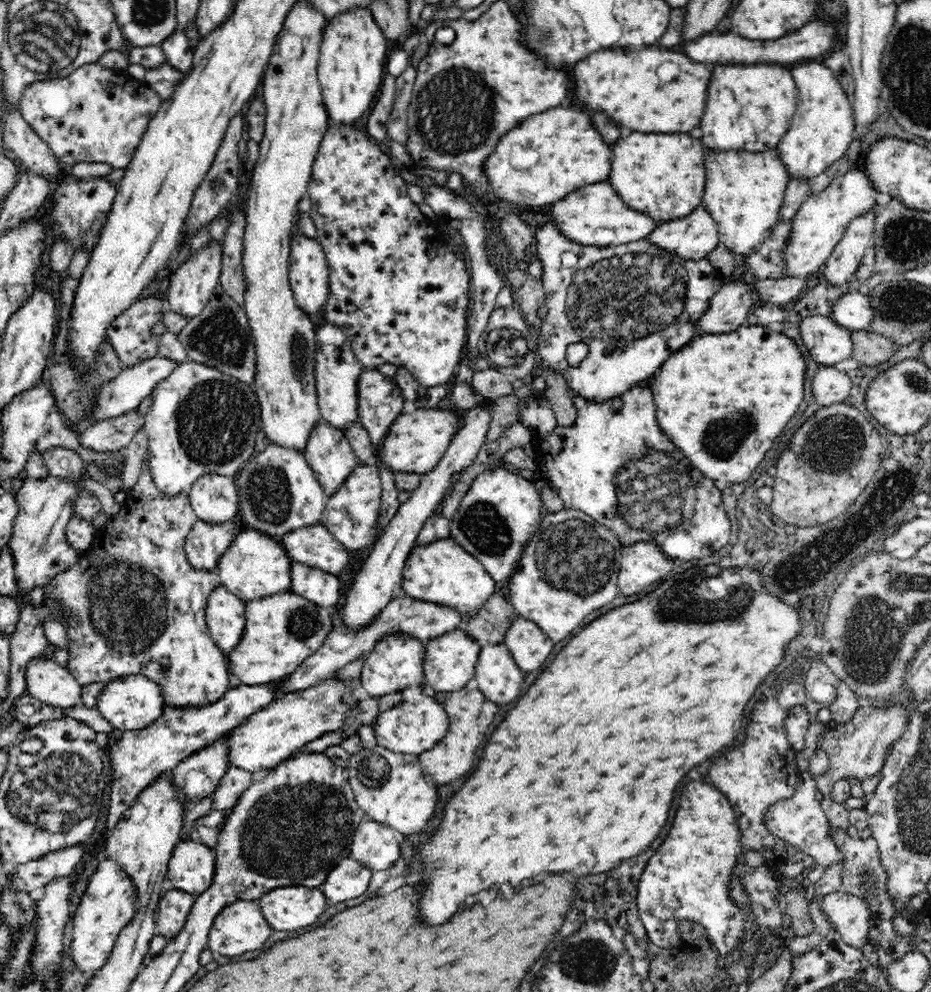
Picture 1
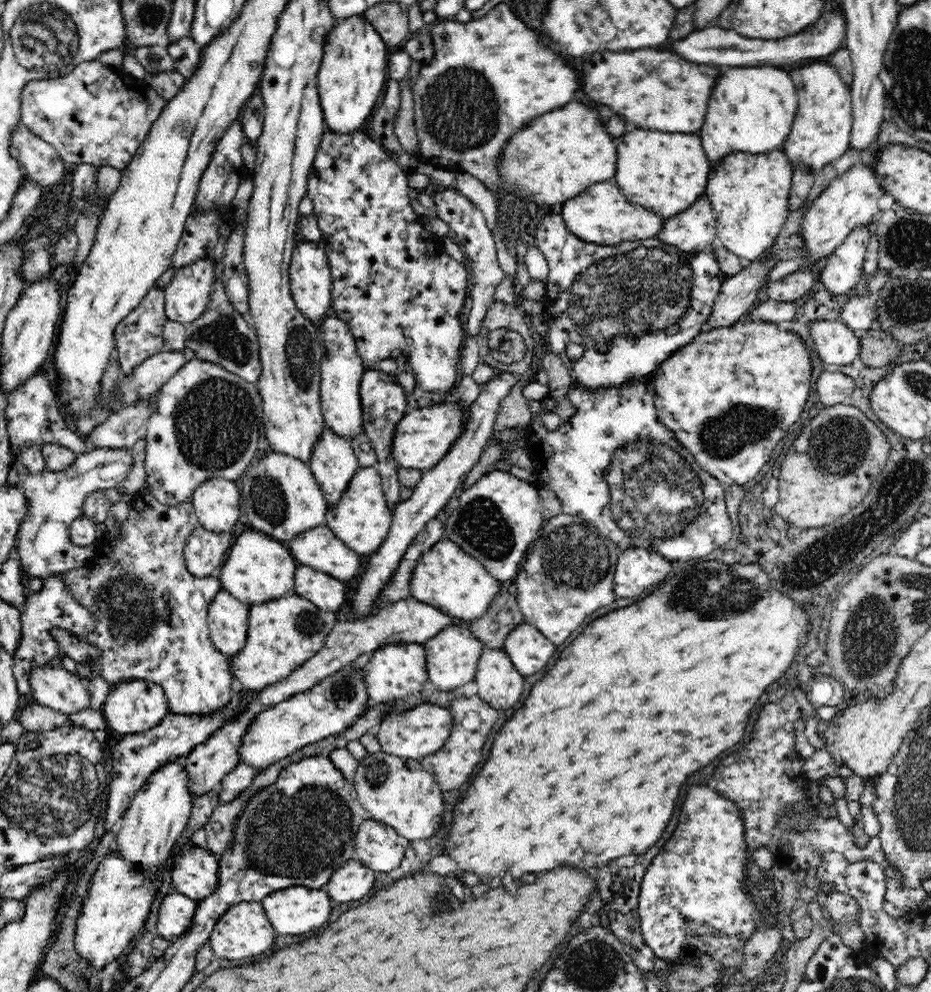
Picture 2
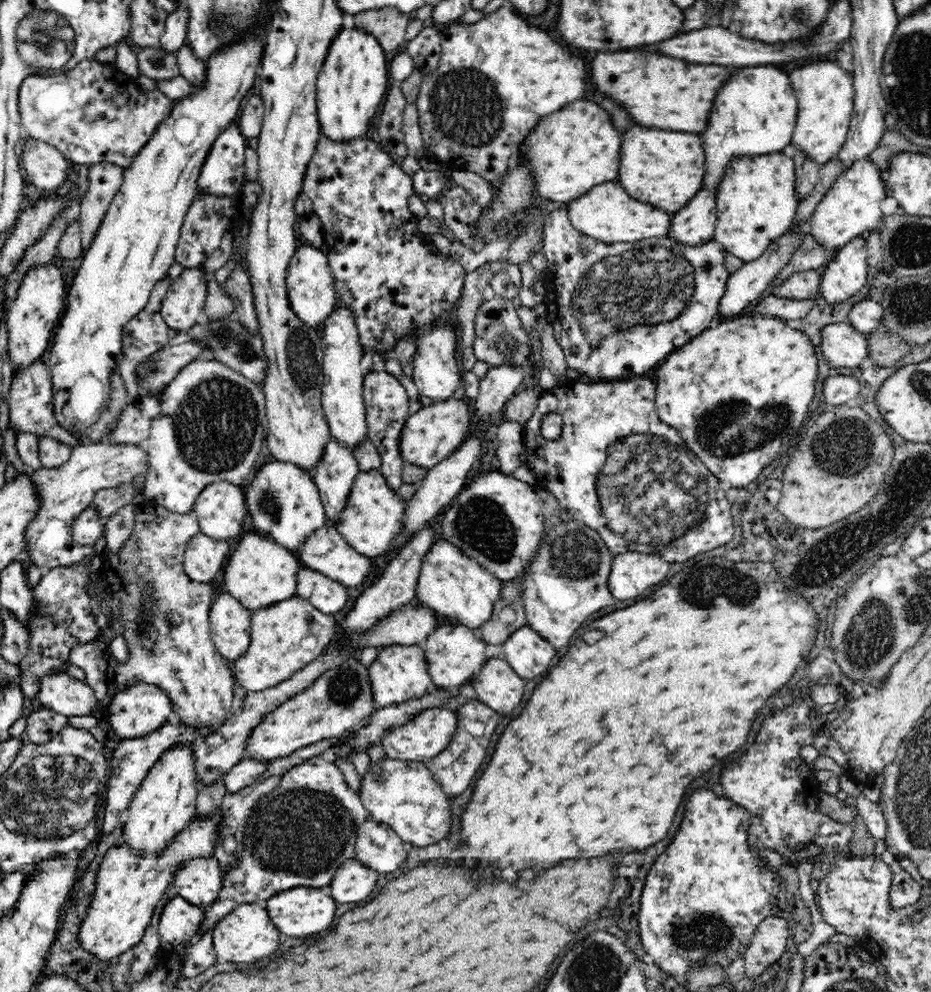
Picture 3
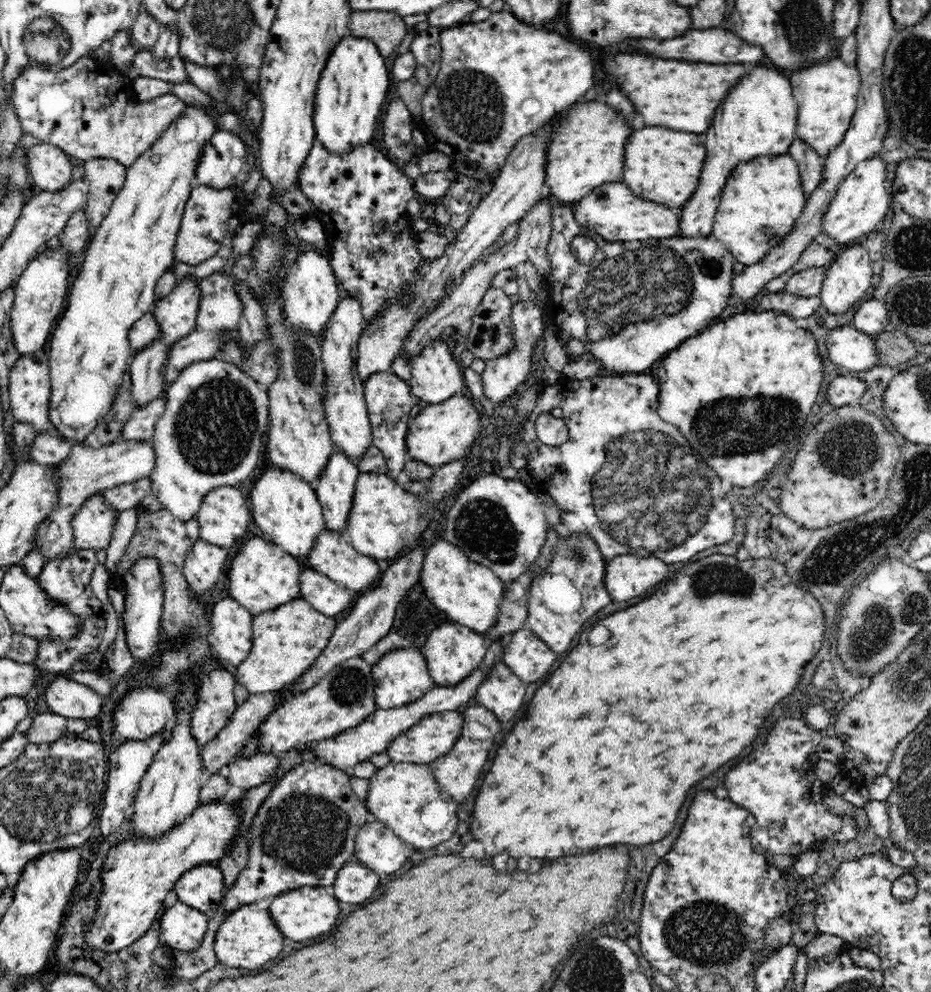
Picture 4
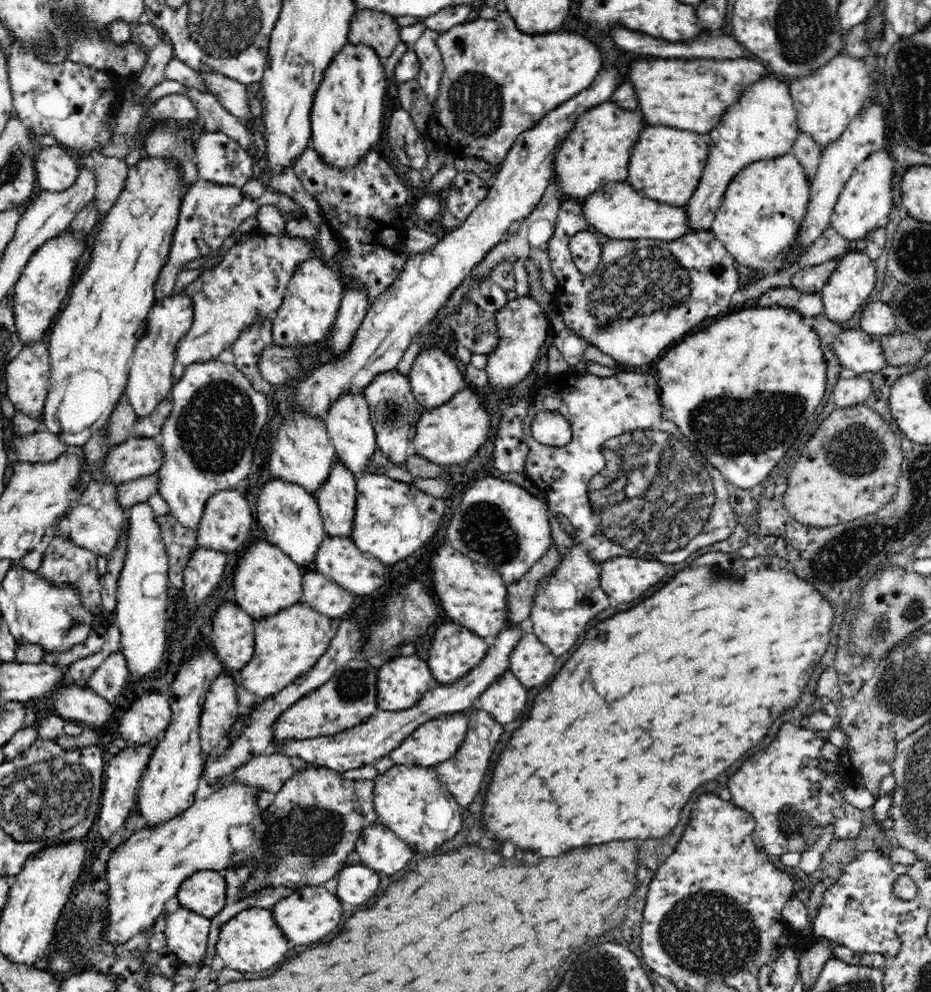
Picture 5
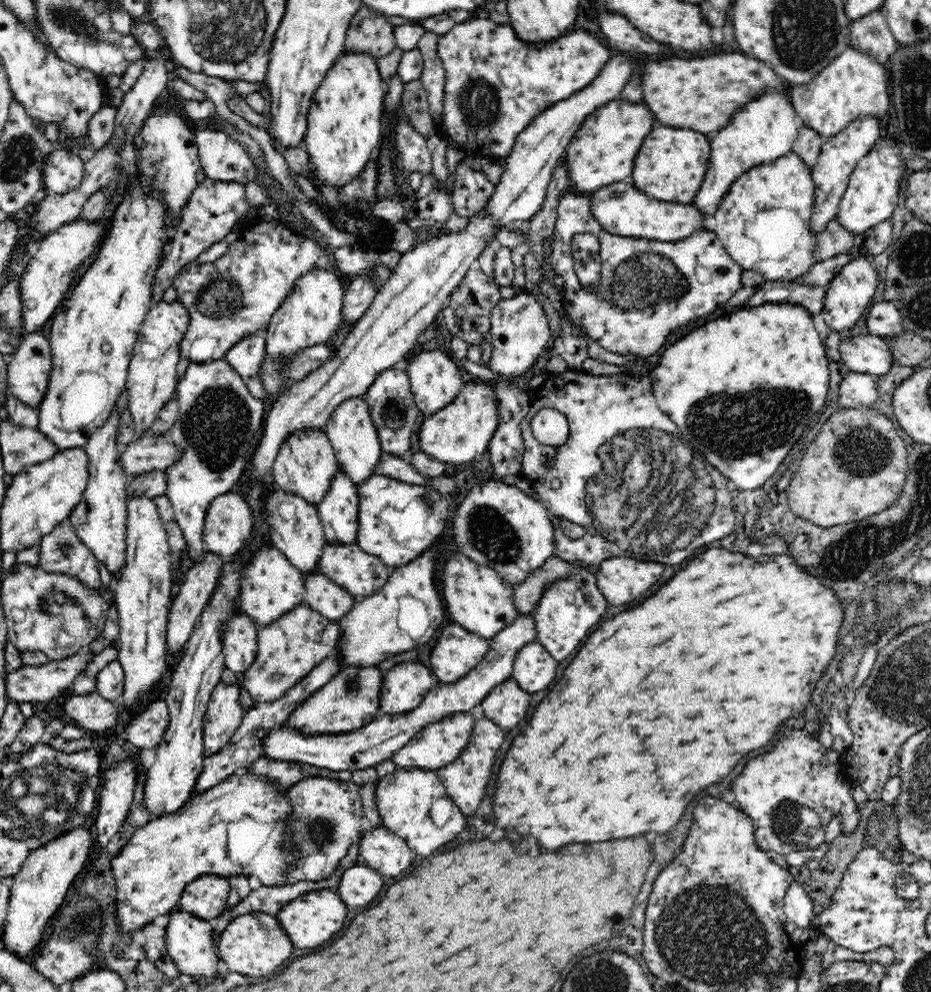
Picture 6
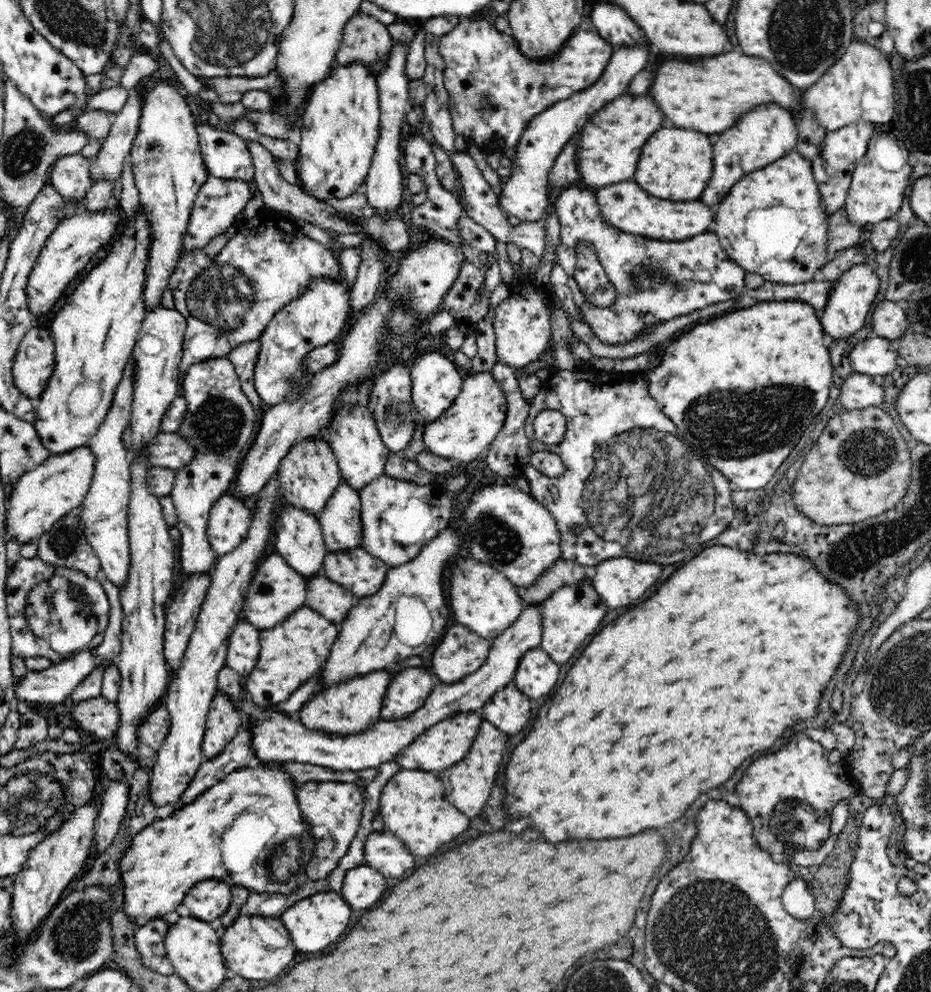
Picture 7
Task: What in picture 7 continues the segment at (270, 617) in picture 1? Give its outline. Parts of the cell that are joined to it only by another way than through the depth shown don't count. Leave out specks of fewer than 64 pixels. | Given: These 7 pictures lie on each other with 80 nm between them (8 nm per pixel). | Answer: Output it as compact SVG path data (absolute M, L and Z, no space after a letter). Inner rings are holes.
M303 605L292 612L282 624L260 631L258 663L244 680L244 688L251 700L263 708L281 704L300 685L306 684L318 670L324 668L339 634L339 625L328 622L319 612Z

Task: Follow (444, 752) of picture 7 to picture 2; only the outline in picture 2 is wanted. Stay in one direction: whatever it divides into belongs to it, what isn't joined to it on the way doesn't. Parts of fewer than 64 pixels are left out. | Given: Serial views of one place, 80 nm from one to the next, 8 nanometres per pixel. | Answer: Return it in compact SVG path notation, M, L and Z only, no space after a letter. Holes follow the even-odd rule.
M417 699L417 704L412 708L405 708L402 712L385 715L378 726L376 736L384 752L400 758L420 761L424 756L438 752L446 744L446 740L450 736L451 725L451 714L446 707Z

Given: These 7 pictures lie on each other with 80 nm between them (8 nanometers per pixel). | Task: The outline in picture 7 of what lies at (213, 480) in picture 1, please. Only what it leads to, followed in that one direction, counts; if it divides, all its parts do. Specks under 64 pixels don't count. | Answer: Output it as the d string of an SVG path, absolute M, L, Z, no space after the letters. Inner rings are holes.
M234 493L218 497L210 508L207 538L217 556L232 552L249 534L253 513Z

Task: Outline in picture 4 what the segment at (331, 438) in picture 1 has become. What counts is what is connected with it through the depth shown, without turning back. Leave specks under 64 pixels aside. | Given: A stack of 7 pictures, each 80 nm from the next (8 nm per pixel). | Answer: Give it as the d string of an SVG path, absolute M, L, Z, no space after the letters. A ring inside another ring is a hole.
M334 446L326 468L319 473L318 481L314 485L326 529L342 533L346 528L356 480L360 473L356 463Z

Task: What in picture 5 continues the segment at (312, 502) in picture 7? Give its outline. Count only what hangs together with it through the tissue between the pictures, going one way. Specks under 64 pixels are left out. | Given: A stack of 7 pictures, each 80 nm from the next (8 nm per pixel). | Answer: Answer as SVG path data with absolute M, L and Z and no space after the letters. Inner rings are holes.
M288 410L288 422L284 418L282 428L279 428L278 424L274 434L272 456L268 457L268 463L264 468L268 468L267 472L273 472L274 476L304 485L316 497L319 486L326 480L336 458L335 448L325 421L321 419L321 416L312 414L310 416L292 416Z

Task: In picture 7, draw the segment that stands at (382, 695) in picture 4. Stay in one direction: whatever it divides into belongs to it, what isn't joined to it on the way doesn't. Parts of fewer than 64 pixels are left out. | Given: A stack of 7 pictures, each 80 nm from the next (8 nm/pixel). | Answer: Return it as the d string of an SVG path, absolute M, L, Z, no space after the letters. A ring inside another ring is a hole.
M408 668L392 672L381 708L382 719L400 720L426 703L437 679L426 668Z

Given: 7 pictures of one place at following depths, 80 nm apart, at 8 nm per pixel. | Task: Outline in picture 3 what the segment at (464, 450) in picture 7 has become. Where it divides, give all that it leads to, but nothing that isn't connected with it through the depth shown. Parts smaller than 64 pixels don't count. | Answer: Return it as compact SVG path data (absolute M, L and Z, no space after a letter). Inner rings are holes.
M460 395L449 397L445 401L432 402L427 407L418 406L416 411L407 417L400 432L399 454L402 455L403 462L427 470L434 468L435 464L450 456L467 440L472 420L470 407Z

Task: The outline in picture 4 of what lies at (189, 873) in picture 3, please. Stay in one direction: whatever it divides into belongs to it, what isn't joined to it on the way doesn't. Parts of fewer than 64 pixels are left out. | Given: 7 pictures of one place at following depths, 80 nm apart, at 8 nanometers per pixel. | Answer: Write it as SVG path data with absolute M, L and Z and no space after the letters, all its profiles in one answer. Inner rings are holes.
M198 864L182 873L175 884L180 901L211 917L218 908L227 888L218 864Z

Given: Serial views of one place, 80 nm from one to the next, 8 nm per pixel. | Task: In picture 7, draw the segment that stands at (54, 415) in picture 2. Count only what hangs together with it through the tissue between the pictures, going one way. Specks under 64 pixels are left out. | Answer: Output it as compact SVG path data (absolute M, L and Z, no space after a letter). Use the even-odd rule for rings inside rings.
M33 326L21 338L11 365L11 378L19 394L36 402L52 376L54 339L43 326Z

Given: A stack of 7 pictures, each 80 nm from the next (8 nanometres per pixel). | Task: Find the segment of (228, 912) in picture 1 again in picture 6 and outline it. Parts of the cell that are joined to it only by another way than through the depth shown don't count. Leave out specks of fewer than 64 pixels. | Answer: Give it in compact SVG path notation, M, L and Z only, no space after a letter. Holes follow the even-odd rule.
M264 912L244 913L234 917L221 932L216 942L218 956L226 963L229 972L246 976L266 976L272 974L278 966L288 962L294 946L286 931L275 916Z

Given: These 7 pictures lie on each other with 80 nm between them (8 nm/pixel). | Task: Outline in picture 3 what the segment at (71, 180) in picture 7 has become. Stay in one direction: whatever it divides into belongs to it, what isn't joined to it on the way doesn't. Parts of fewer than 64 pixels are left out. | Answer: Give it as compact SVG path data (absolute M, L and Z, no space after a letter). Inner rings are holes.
M29 137L23 145L20 160L27 178L38 189L52 193L67 179L68 160L51 144Z

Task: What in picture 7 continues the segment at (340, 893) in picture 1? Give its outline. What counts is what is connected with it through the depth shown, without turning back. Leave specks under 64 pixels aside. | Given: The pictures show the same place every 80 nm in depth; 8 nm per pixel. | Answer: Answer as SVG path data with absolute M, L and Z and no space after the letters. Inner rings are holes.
M363 864L346 871L340 893L356 910L372 908L386 894L386 877L375 868Z

